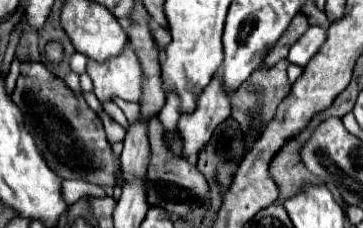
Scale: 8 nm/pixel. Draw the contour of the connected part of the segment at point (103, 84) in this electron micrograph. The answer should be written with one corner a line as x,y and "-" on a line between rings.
128,47
118,59
106,63
88,61
88,71
94,83
94,95
106,103
114,97
124,101
140,101
144,71
136,53

